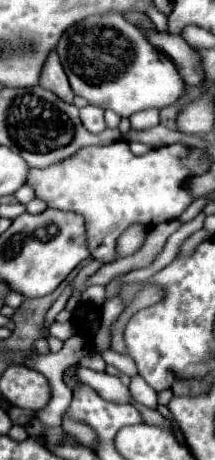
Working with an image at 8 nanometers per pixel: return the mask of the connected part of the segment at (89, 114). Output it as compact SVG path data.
M87 105L81 109L81 123L85 125L87 131L91 133L101 133L105 129L105 121L103 121L103 109L95 107L95 105Z

